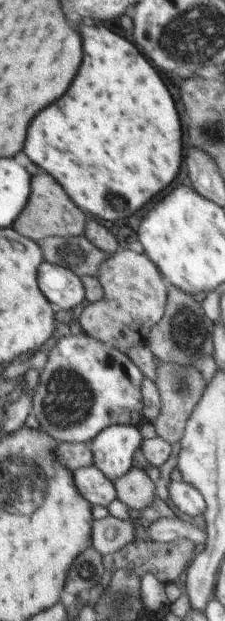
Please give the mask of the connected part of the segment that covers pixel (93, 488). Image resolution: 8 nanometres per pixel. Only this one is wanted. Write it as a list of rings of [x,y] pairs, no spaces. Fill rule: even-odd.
[[[88,466],[73,472],[76,489],[91,503],[107,507],[117,498],[112,480],[96,466]]]

